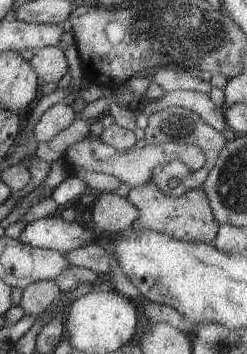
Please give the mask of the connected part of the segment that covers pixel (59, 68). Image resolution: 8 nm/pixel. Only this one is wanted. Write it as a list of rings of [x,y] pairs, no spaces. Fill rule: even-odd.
[[[56,46],[36,49],[28,61],[33,71],[43,83],[57,84],[67,72],[67,62],[63,51]]]

